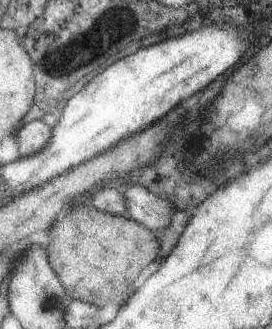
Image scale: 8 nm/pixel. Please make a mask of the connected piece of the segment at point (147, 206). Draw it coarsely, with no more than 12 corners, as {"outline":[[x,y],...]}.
{"outline":[[124,183],[128,216],[157,232],[171,221],[171,202],[144,185]]}

